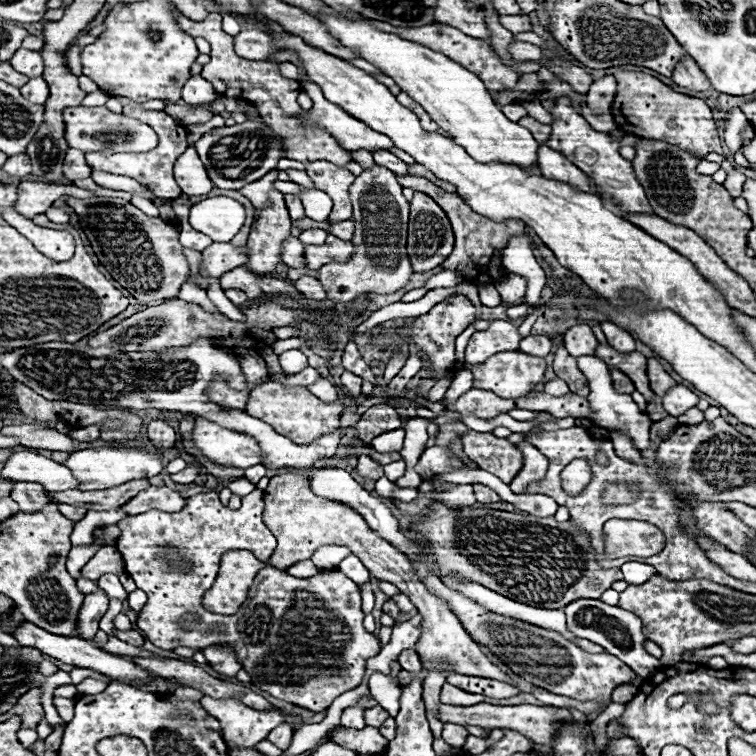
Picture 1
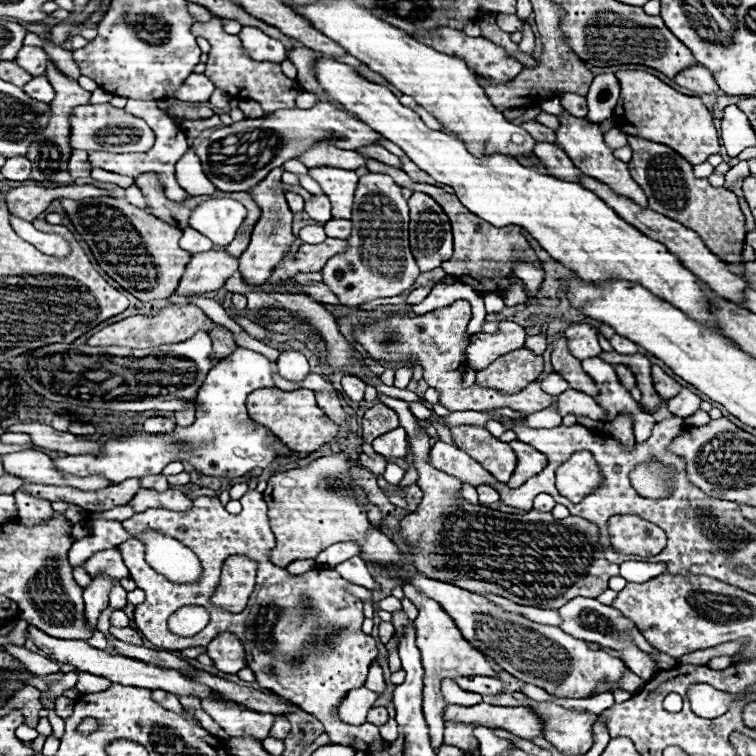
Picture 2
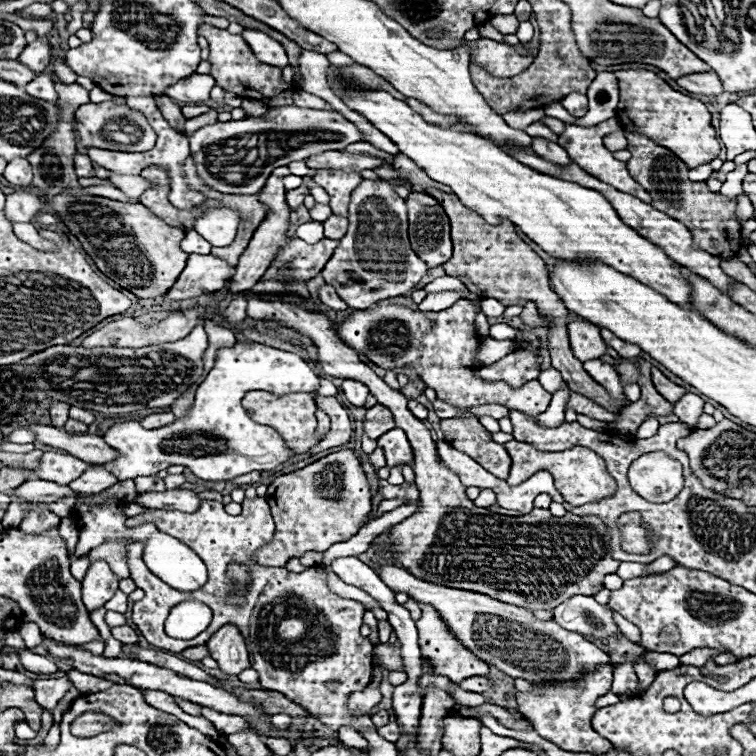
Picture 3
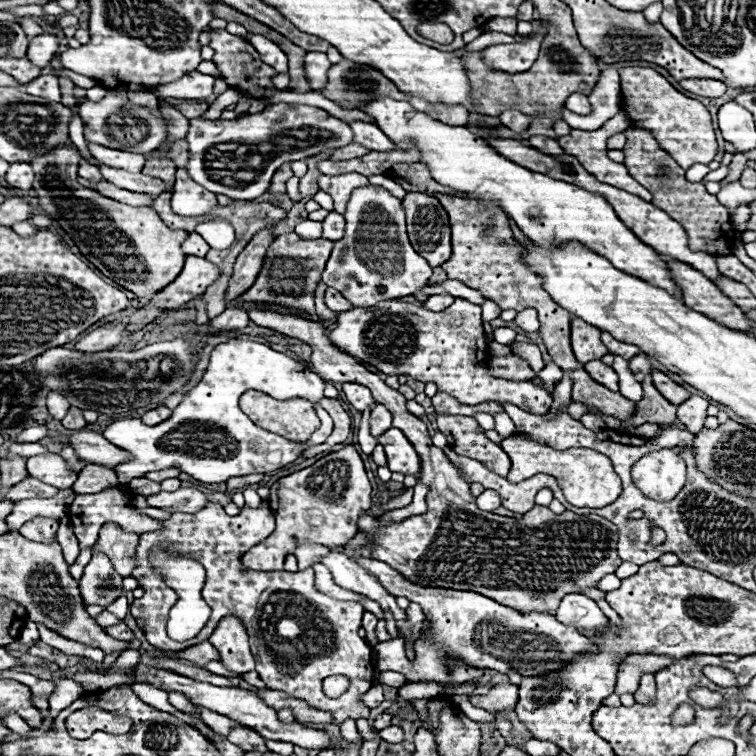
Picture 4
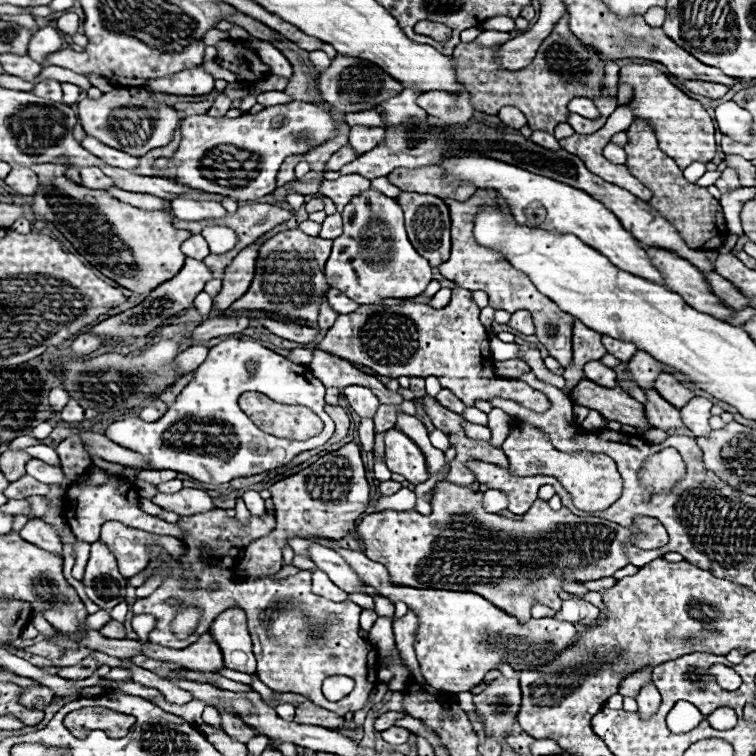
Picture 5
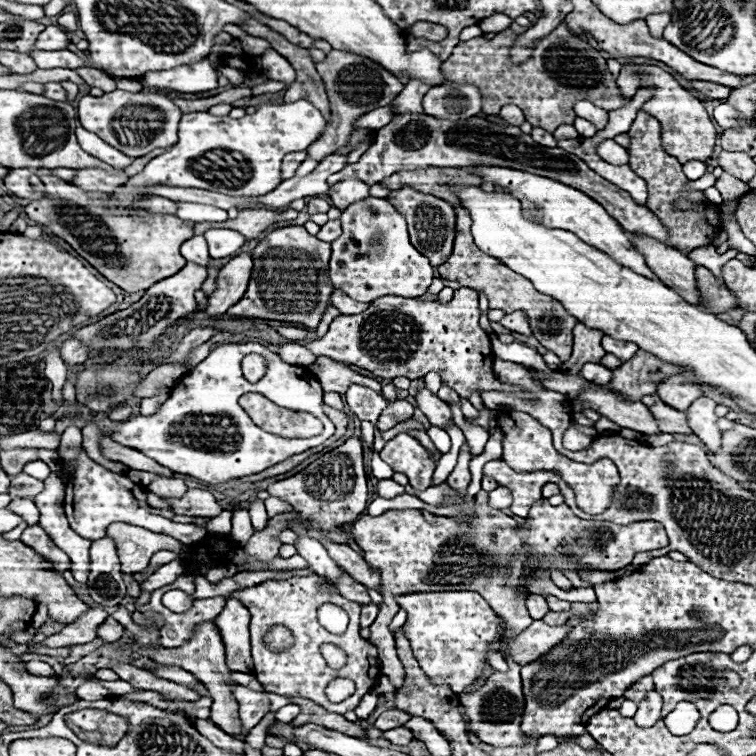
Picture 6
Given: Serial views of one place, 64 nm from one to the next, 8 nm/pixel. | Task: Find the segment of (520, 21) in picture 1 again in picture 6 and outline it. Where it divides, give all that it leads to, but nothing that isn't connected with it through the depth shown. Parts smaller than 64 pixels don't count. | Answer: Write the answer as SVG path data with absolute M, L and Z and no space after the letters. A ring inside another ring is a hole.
M494 14L494 16L488 16L484 20L478 22L478 26L482 28L482 32L504 32L512 26L512 18L508 18L506 14Z

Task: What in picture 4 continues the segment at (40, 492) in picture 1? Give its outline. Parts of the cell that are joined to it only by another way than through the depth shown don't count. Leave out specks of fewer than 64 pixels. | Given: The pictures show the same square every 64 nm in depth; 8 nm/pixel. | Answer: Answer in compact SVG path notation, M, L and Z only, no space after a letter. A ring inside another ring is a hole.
M36 516L36 518L28 520L18 532L22 532L22 536L26 536L30 540L52 542L56 538L56 530L58 530L58 520L56 518Z

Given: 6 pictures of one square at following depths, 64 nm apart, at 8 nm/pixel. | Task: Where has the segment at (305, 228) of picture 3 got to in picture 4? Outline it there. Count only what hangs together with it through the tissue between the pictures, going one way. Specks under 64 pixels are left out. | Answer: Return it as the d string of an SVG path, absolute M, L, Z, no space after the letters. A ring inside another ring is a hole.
M304 220L296 226L298 236L306 238L306 240L316 240L322 236L322 222L312 222L312 220Z

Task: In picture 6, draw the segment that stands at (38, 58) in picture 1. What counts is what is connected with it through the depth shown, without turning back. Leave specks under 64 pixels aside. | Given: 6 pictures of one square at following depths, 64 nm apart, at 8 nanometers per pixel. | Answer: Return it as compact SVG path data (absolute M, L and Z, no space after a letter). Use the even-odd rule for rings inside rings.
M46 26L46 30L38 34L38 40L32 50L66 50L68 44L70 44L68 34L62 28Z

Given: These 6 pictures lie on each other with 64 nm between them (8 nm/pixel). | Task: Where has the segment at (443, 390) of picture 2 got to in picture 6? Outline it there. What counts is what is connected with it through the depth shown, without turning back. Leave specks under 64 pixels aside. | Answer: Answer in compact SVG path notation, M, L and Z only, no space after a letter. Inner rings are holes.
M470 288L454 290L454 298L448 304L382 296L358 316L334 318L326 336L306 344L306 348L310 348L316 356L328 356L344 364L354 364L390 380L396 376L414 380L424 378L428 372L438 372L442 376L442 384L450 386L460 398L466 400L474 392L482 394L488 390L498 390L532 402L534 396L530 392L520 386L502 384L494 376L490 338L480 328L478 318L478 292Z

